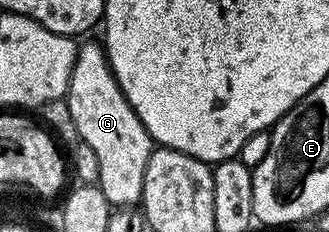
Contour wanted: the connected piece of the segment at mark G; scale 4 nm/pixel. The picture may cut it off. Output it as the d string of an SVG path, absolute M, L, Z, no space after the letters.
M99 40L88 41L77 48L66 100L70 116L74 118L74 123L78 123L80 141L89 144L98 157L98 187L106 195L109 206L135 206L144 190L146 163L154 142L120 90L112 66L108 64L108 54Z

